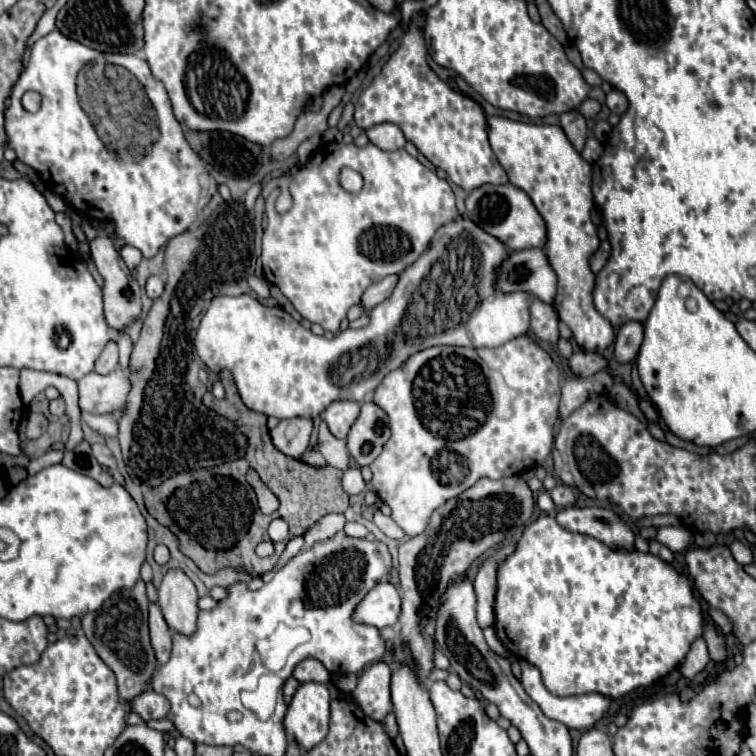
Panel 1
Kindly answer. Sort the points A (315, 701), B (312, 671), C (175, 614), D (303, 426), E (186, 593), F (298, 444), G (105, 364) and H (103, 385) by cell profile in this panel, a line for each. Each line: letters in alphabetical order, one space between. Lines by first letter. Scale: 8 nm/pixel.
A
B
C E
D F
G
H

